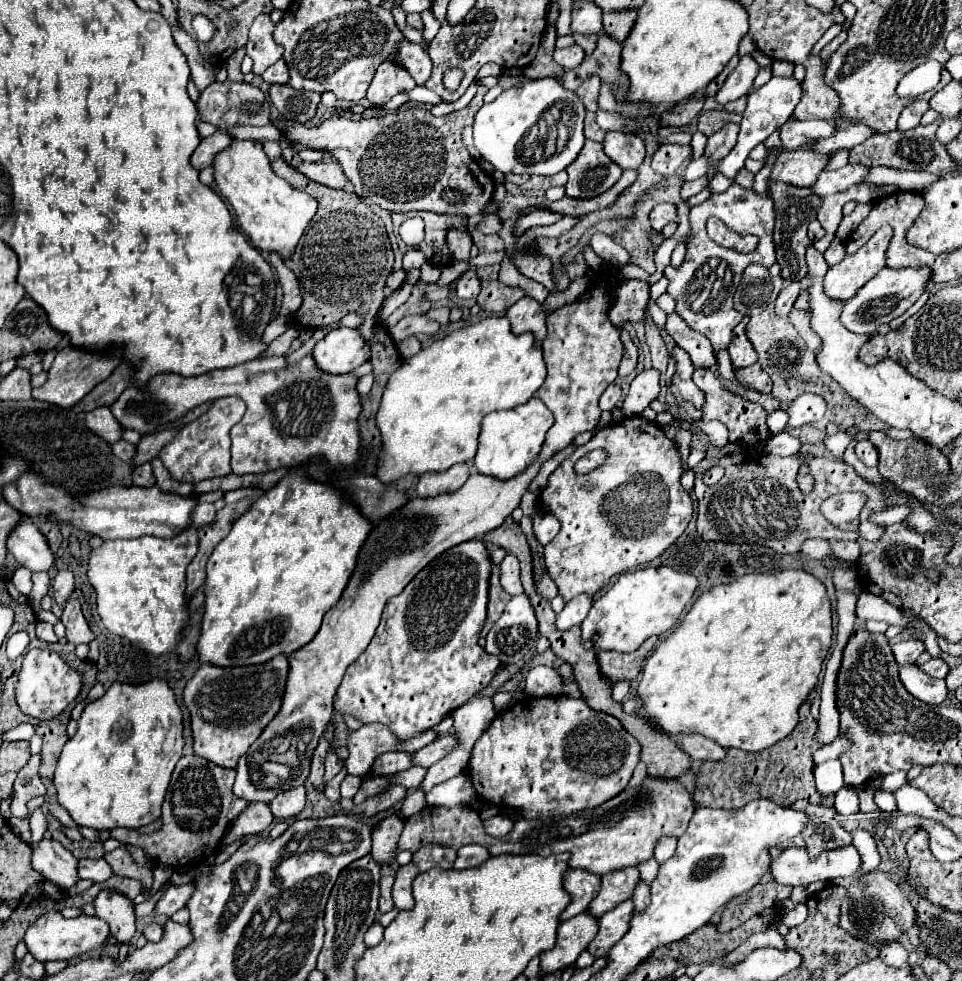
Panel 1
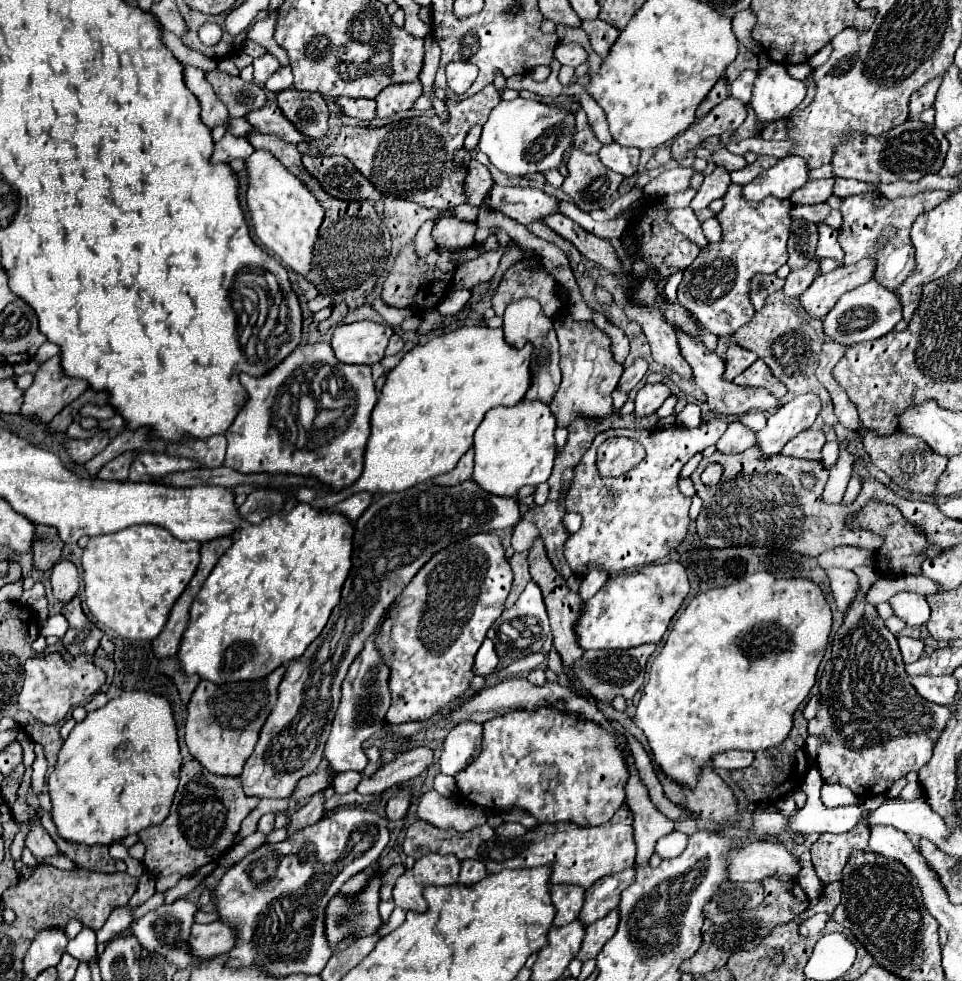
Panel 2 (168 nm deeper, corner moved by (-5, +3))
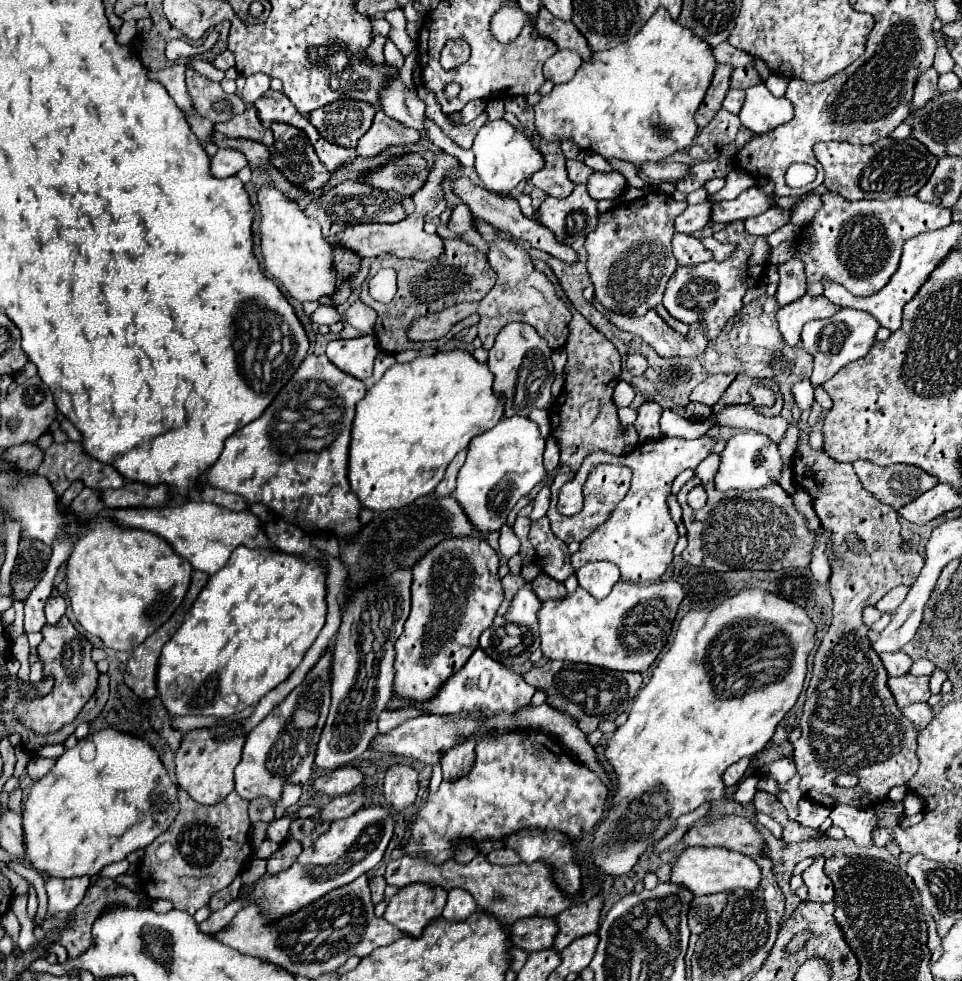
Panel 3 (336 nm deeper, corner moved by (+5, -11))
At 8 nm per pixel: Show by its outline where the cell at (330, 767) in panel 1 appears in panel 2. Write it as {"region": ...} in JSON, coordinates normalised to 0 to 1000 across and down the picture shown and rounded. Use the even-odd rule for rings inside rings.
{"region":[[[397,634],[391,638],[389,646],[380,652],[380,659],[372,667],[372,671],[366,675],[358,695],[356,695],[356,712],[351,720],[351,728],[345,736],[345,746],[339,756],[337,773],[343,777],[343,781],[349,787],[360,785],[372,785],[376,787],[383,779],[383,773],[376,765],[376,758],[380,752],[385,752],[389,746],[393,746],[399,738],[401,724],[405,722],[405,701],[403,701],[403,679],[395,671],[393,661],[389,659],[389,652],[393,648],[393,642],[397,640]]]}

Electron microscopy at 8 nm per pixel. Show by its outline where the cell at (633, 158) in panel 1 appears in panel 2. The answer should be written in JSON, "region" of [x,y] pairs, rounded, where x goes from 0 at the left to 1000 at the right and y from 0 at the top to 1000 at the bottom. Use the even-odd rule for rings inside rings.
{"region":[[[634,147],[634,149],[624,151],[622,161],[632,173],[638,173],[653,181],[653,179],[661,177],[661,173],[663,173],[665,155],[661,151],[649,151],[642,147]]]}

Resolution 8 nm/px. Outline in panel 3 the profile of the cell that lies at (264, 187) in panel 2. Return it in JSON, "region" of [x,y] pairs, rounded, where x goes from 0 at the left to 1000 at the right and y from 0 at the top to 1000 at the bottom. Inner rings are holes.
{"region":[[[281,188],[268,194],[268,216],[270,216],[270,259],[274,263],[277,277],[291,285],[301,302],[310,308],[331,306],[349,296],[349,277],[345,277],[343,249],[335,243],[333,228],[318,222],[316,216]]]}

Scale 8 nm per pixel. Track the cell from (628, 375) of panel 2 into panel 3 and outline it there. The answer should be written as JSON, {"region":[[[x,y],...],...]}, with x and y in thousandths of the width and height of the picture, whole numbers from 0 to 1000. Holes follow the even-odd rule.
{"region":[[[655,361],[651,367],[651,375],[657,383],[667,383],[672,377],[672,365],[667,361]]]}

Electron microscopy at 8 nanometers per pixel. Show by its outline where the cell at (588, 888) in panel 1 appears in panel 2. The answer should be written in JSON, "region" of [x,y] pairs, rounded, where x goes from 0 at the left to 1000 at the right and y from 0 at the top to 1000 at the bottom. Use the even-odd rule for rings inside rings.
{"region":[[[574,903],[572,915],[578,926],[574,944],[588,944],[601,936],[607,919],[607,907],[601,903]]]}

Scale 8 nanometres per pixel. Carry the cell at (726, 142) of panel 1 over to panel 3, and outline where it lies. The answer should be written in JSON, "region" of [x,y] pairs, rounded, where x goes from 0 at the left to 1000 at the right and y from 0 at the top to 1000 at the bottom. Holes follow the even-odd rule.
{"region":[[[734,202],[730,208],[717,208],[701,226],[701,232],[703,236],[709,236],[709,239],[719,239],[719,236],[726,236],[730,234],[736,226],[738,226],[738,220],[740,220],[740,204]]]}

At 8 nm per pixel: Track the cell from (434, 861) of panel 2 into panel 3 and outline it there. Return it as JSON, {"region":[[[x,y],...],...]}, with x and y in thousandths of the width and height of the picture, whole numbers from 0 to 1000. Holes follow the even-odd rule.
{"region":[[[426,901],[416,905],[414,911],[403,917],[399,938],[426,954],[437,954],[447,938],[459,934],[462,922],[462,905],[449,905],[447,901]]]}

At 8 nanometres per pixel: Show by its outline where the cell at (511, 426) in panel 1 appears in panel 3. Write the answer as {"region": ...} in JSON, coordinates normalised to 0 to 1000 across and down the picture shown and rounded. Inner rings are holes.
{"region":[[[543,424],[522,426],[511,438],[491,446],[491,451],[486,453],[484,471],[476,481],[472,508],[482,518],[497,542],[501,542],[503,546],[518,542],[534,514],[541,508],[549,506],[551,499],[563,491],[563,487],[570,483],[563,473],[565,457],[568,449],[563,446],[559,432]]]}

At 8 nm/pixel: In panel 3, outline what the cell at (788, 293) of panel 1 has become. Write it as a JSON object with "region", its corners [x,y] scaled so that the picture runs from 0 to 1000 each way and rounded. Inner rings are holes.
{"region":[[[823,263],[821,269],[815,269],[815,273],[811,273],[809,277],[811,277],[811,287],[807,306],[811,312],[817,312],[838,300],[838,277],[834,265]]]}

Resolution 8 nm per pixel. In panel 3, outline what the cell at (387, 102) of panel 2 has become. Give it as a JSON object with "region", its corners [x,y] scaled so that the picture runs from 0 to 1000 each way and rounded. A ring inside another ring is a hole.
{"region":[[[395,110],[389,118],[389,124],[385,133],[372,143],[370,155],[374,159],[389,159],[395,153],[407,149],[407,147],[420,147],[420,145],[432,145],[437,139],[430,130],[424,130],[416,126],[414,122],[407,122],[401,118],[401,114]]]}

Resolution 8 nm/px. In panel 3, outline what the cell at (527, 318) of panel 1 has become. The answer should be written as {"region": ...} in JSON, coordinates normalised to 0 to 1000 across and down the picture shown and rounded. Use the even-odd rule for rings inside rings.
{"region":[[[532,328],[520,336],[507,363],[507,375],[514,381],[516,400],[526,402],[524,424],[549,424],[555,416],[570,418],[574,414],[576,373],[572,363],[574,357],[570,349],[561,345],[551,330]]]}

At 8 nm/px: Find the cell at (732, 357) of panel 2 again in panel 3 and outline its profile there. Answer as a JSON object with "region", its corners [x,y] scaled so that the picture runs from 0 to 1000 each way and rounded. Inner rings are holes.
{"region":[[[751,379],[748,381],[740,381],[719,398],[717,408],[742,414],[748,408],[748,404],[753,402],[753,398],[761,391],[763,385],[765,385],[765,381],[751,381]]]}

